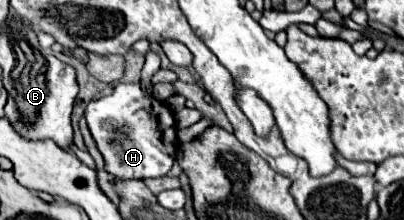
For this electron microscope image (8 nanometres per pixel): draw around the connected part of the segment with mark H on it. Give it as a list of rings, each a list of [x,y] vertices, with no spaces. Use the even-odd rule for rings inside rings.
[[[117,84],[111,96],[87,104],[85,118],[105,158],[107,172],[117,178],[159,178],[175,162],[175,118],[163,102],[145,96],[139,84]]]

